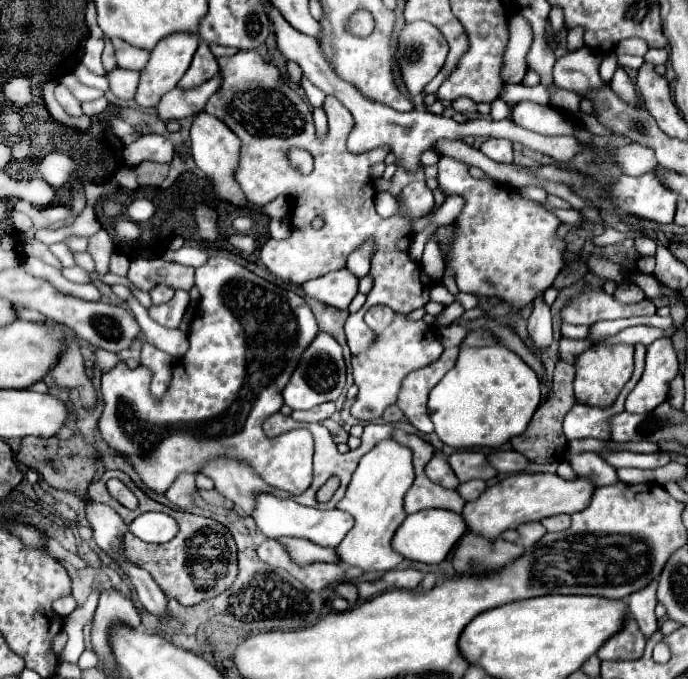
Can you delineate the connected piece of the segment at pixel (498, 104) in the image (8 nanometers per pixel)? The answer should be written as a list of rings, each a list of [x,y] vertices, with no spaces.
[[[494,101],[492,103],[492,119],[496,119],[496,121],[500,121],[500,119],[506,119],[506,117],[510,117],[510,113],[512,113],[512,105],[508,105],[508,103],[504,103],[504,101]]]

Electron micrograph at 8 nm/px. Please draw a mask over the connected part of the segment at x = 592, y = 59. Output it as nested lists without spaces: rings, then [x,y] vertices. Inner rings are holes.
[[[588,47],[568,53],[560,57],[554,65],[554,83],[560,89],[568,89],[578,93],[580,97],[586,97],[590,93],[588,89],[598,89],[600,85],[604,85],[598,75],[600,61],[602,55],[592,53],[592,49]]]

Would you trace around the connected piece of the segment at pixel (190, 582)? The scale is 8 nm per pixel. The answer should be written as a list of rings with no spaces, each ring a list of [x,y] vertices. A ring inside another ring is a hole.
[[[104,471],[104,475],[94,481],[88,489],[90,497],[98,503],[104,503],[104,505],[110,505],[112,509],[118,511],[118,515],[124,519],[126,525],[130,525],[138,515],[146,513],[146,511],[162,511],[162,513],[168,513],[172,515],[178,525],[180,525],[180,533],[170,541],[170,543],[164,543],[164,545],[154,545],[154,543],[142,543],[136,535],[132,533],[126,533],[124,537],[124,549],[126,549],[126,557],[130,561],[134,561],[136,565],[142,565],[146,571],[150,571],[150,575],[156,579],[156,583],[160,585],[160,589],[180,601],[182,605],[196,605],[200,601],[206,601],[206,599],[212,599],[216,595],[220,595],[222,591],[226,591],[236,575],[238,575],[238,565],[236,565],[236,543],[230,535],[230,531],[214,521],[214,519],[208,519],[208,517],[198,517],[198,515],[190,515],[190,513],[182,513],[182,511],[174,511],[166,505],[160,505],[156,503],[154,499],[150,499],[144,491],[140,491],[134,481],[130,481],[130,477],[124,473],[124,471]],[[110,477],[118,477],[124,485],[130,487],[130,491],[138,497],[138,509],[130,511],[126,509],[124,505],[120,505],[106,489],[106,481]]]

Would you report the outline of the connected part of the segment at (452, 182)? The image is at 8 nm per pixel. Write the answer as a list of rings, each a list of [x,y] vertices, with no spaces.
[[[442,157],[438,161],[438,183],[446,197],[462,195],[466,199],[464,211],[454,223],[452,255],[446,257],[446,261],[456,271],[456,283],[462,293],[498,297],[506,301],[512,309],[520,311],[524,305],[532,301],[536,293],[546,291],[554,283],[556,275],[564,267],[564,251],[566,251],[566,241],[556,235],[562,221],[554,213],[542,209],[536,201],[526,199],[518,189],[498,187],[494,185],[494,181],[472,179],[468,175],[468,165],[454,161],[450,157]]]

